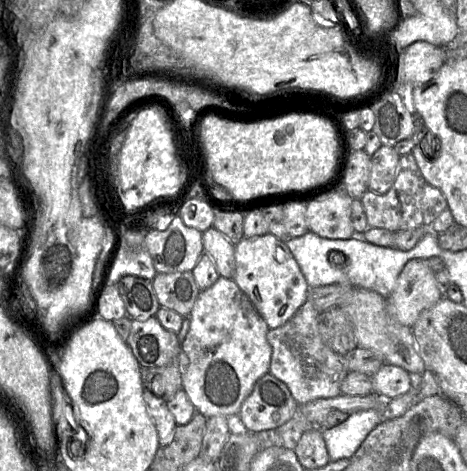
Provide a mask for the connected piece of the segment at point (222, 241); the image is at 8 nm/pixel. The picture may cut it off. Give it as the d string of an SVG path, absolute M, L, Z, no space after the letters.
M213 226L202 233L204 253L208 254L218 274L233 279L235 272L235 246Z

